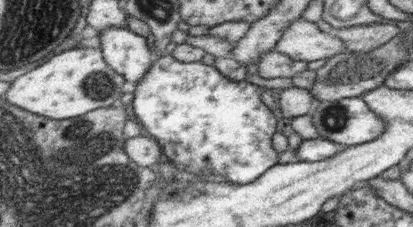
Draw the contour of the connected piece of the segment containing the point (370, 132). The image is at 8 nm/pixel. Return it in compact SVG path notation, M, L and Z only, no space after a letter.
M360 97L338 101L317 101L315 108L311 111L311 117L319 138L332 140L347 147L368 143L385 132L385 120L380 120L379 113L375 113Z

